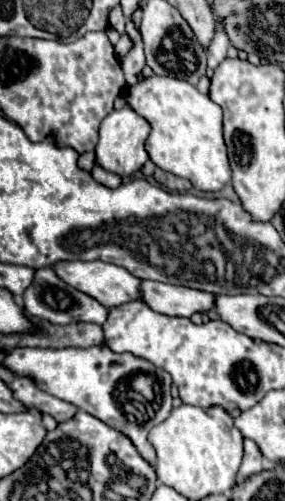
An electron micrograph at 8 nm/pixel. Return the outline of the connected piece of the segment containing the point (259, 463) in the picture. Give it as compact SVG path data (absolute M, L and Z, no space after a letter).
M247 439L245 441L245 455L243 455L243 463L239 467L239 473L237 473L237 479L247 479L259 471L263 471L267 467L263 455L257 451L257 445Z

